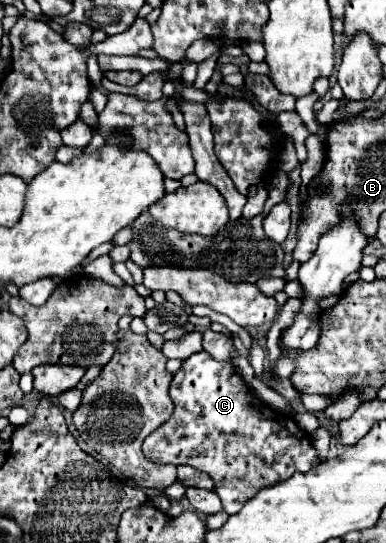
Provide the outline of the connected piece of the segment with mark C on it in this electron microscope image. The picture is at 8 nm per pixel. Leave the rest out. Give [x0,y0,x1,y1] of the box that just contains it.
[143,351,319,515]

